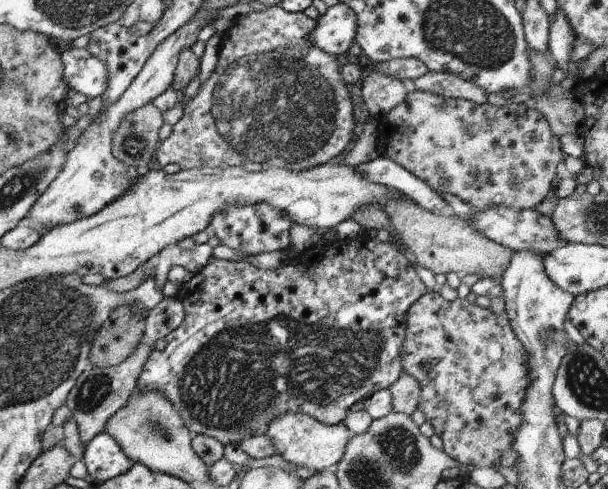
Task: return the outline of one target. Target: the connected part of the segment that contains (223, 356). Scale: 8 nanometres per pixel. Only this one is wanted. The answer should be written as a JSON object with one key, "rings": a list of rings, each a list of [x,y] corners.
{"rings":[[[367,232],[348,240],[341,238],[334,240],[331,248],[320,261],[315,259],[307,263],[299,263],[299,261],[284,263],[281,267],[270,270],[259,269],[249,262],[237,263],[212,256],[208,259],[207,265],[189,281],[182,283],[173,296],[184,307],[183,323],[164,337],[167,345],[163,351],[155,350],[150,353],[137,380],[137,389],[159,390],[171,401],[191,434],[214,437],[224,446],[239,445],[243,438],[265,434],[270,421],[287,412],[301,412],[324,424],[339,424],[345,419],[353,403],[368,398],[380,389],[388,388],[403,371],[401,354],[406,338],[406,315],[411,305],[429,291],[412,264],[410,256],[395,242],[371,239]]]}

